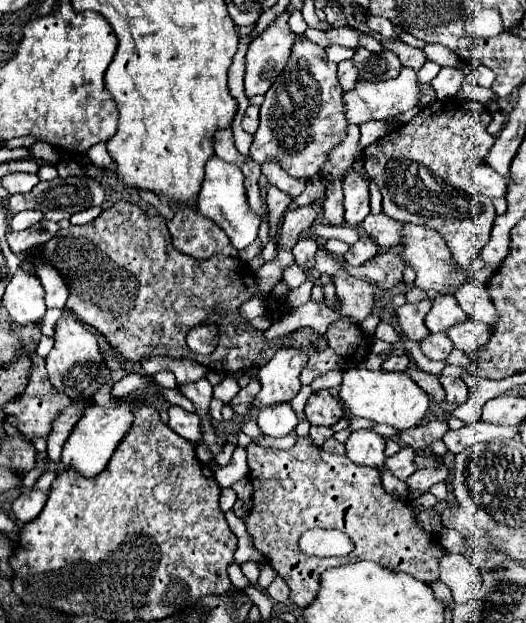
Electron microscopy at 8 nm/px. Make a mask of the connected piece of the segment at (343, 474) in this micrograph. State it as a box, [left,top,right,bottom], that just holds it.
[243,437,447,607]

